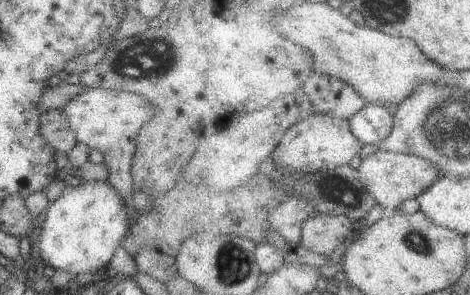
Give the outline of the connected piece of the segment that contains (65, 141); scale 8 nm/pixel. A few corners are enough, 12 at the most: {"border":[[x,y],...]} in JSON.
{"border":[[59,109],[41,113],[39,132],[55,152],[77,143]]}

